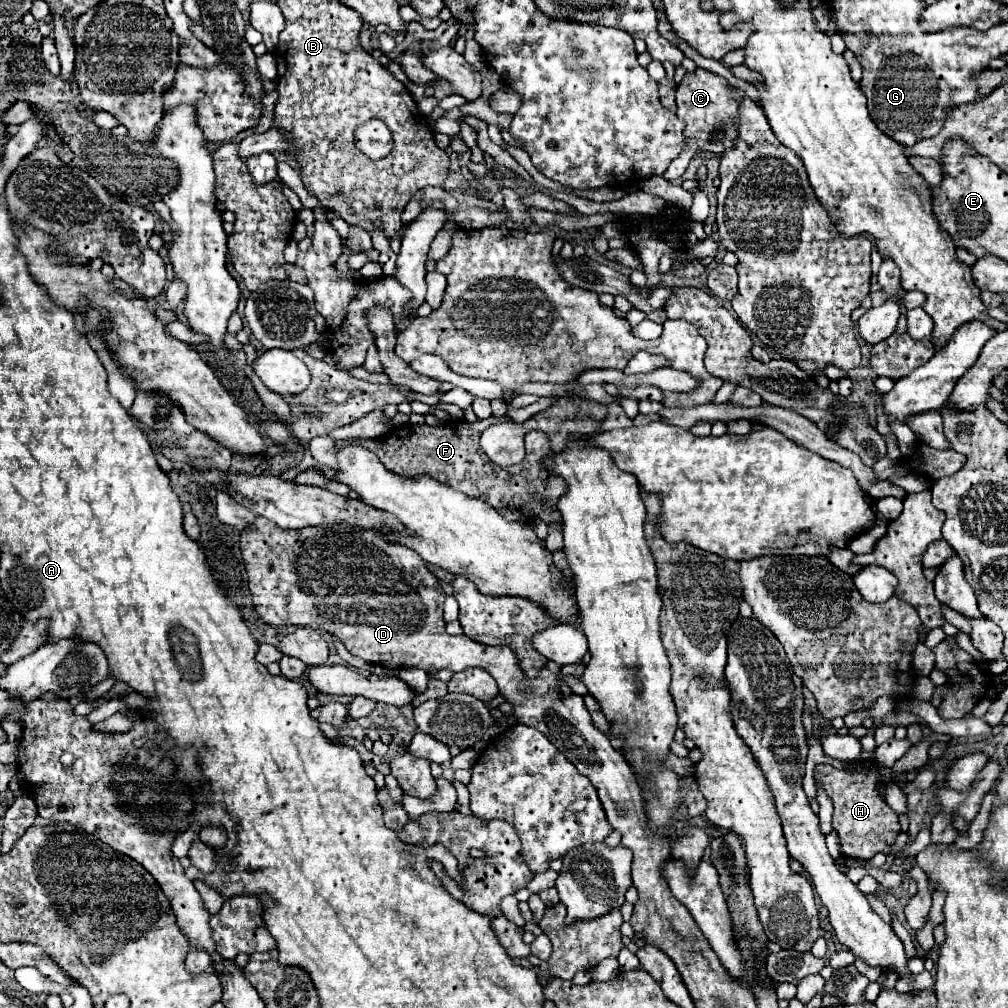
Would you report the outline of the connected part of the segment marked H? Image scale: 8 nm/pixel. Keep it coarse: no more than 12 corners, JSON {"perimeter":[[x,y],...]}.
{"perimeter":[[829,764],[823,788],[845,858],[871,860],[899,834],[875,764]]}

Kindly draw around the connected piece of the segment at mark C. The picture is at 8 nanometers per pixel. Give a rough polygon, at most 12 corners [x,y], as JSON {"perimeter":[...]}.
{"perimeter":[[697,68],[677,86],[687,148],[663,174],[679,178],[697,150],[737,140],[731,84]]}

